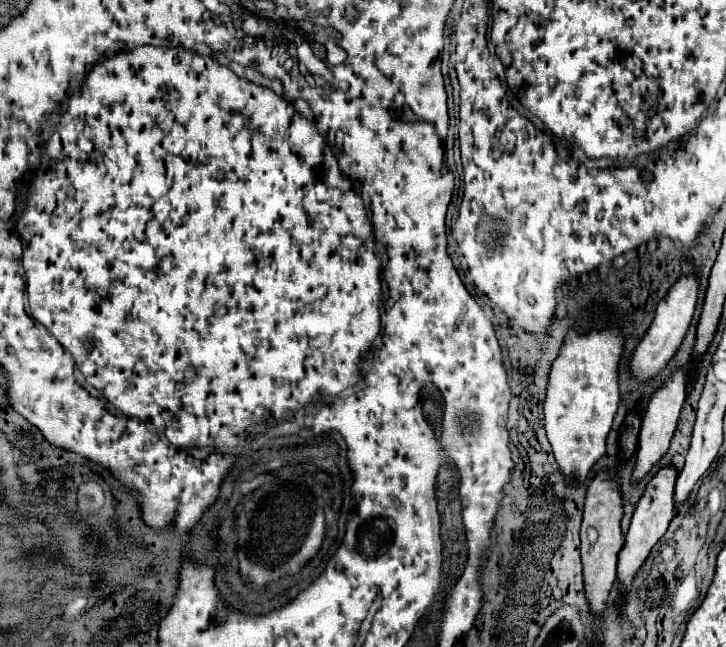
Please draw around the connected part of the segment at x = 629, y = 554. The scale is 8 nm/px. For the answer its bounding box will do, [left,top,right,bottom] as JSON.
[617,465,677,591]

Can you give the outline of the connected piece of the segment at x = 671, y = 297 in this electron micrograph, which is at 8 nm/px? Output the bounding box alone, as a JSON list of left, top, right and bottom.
[631,273,699,381]

